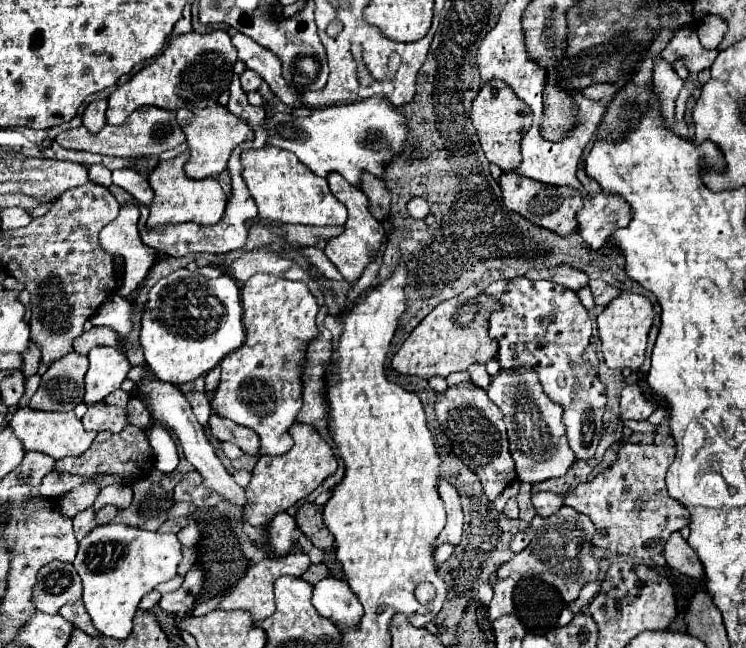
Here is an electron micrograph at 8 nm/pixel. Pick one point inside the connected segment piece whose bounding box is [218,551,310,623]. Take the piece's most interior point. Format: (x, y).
(254, 593)

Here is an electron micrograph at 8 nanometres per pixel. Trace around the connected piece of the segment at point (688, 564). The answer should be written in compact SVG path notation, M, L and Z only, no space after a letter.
M678 531L674 535L670 535L670 539L666 541L664 557L666 557L666 561L672 569L684 573L686 577L704 579L704 569L702 569L702 563L698 559L698 555L686 543L686 539L682 539L682 535Z

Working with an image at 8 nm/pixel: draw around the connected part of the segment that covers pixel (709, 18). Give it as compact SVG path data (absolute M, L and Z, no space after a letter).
M706 15L702 19L702 23L698 25L698 37L706 49L716 49L720 41L724 39L726 30L727 24L722 19L718 19L714 15Z

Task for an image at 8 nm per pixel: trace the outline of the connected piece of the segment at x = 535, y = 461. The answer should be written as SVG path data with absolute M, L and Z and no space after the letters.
M524 365L522 369L500 369L498 375L492 377L486 391L504 413L510 453L516 463L518 479L526 483L540 483L552 477L562 477L574 463L574 453L566 443L562 407L546 397L536 371L530 369L530 365Z

